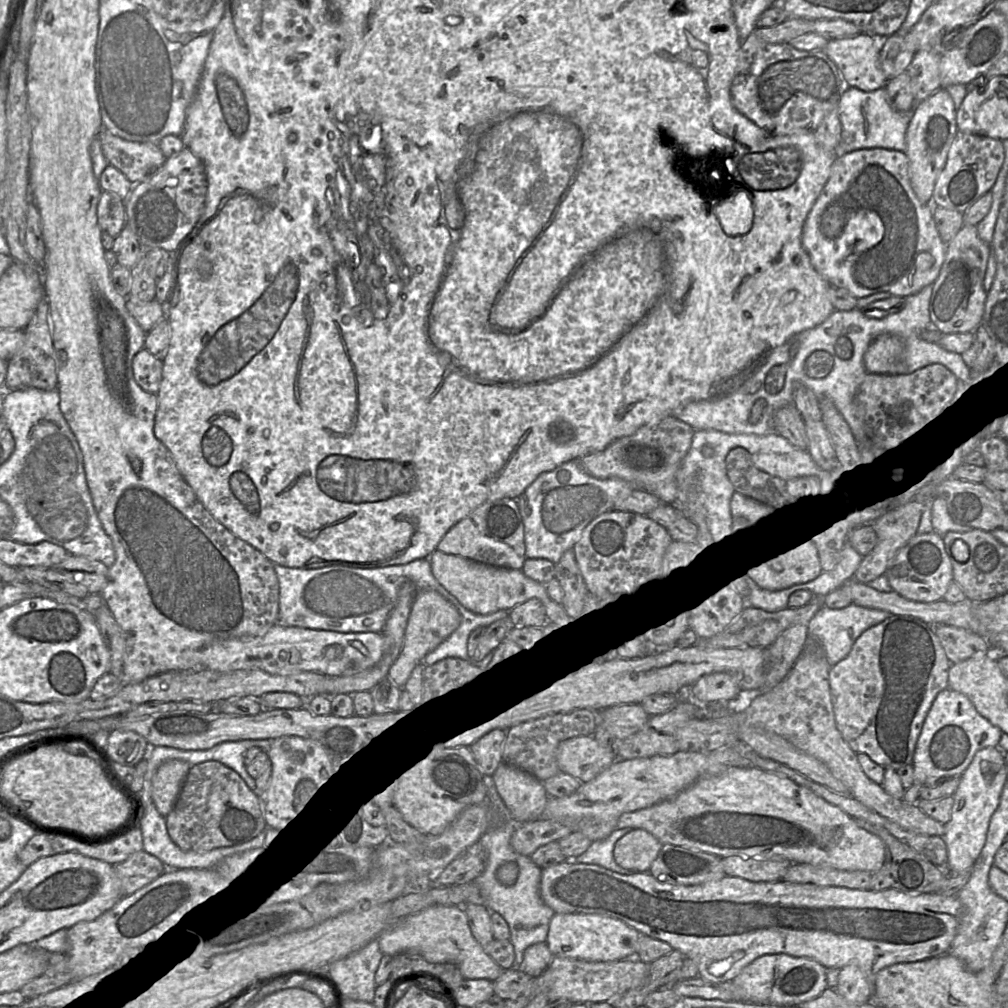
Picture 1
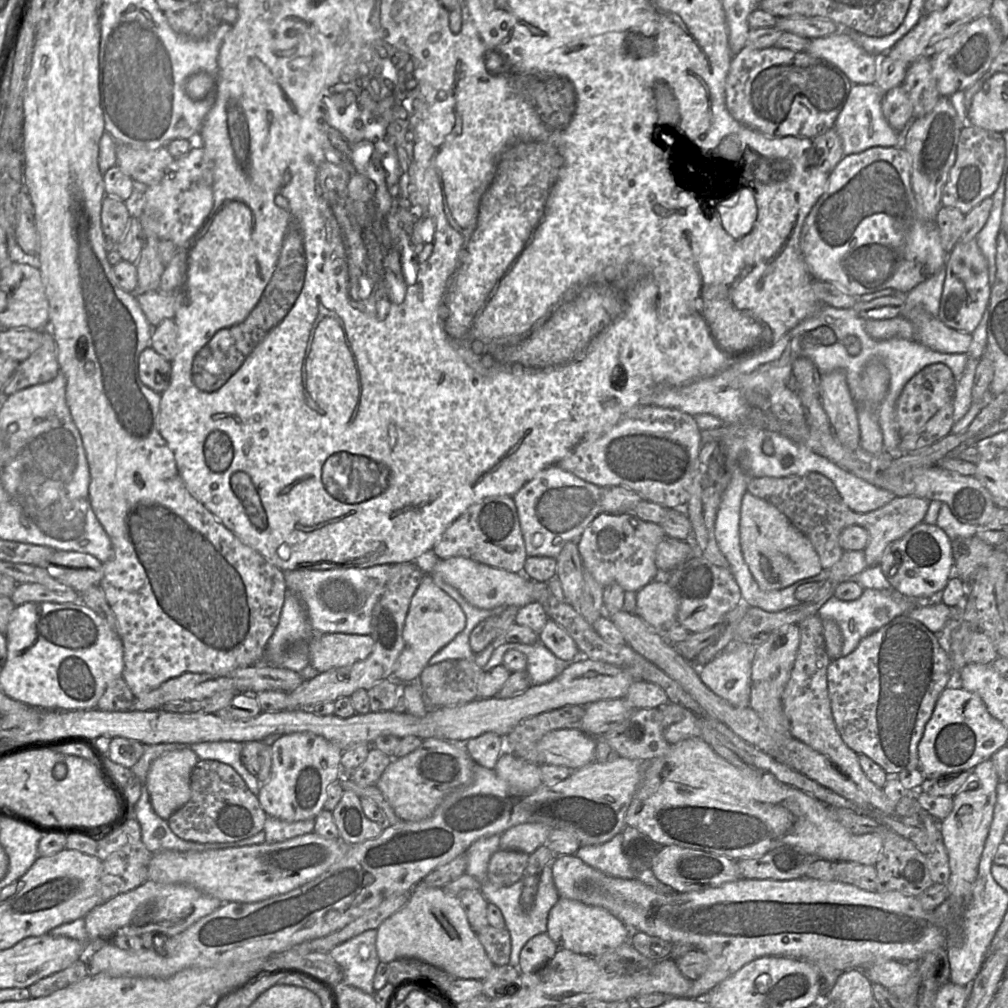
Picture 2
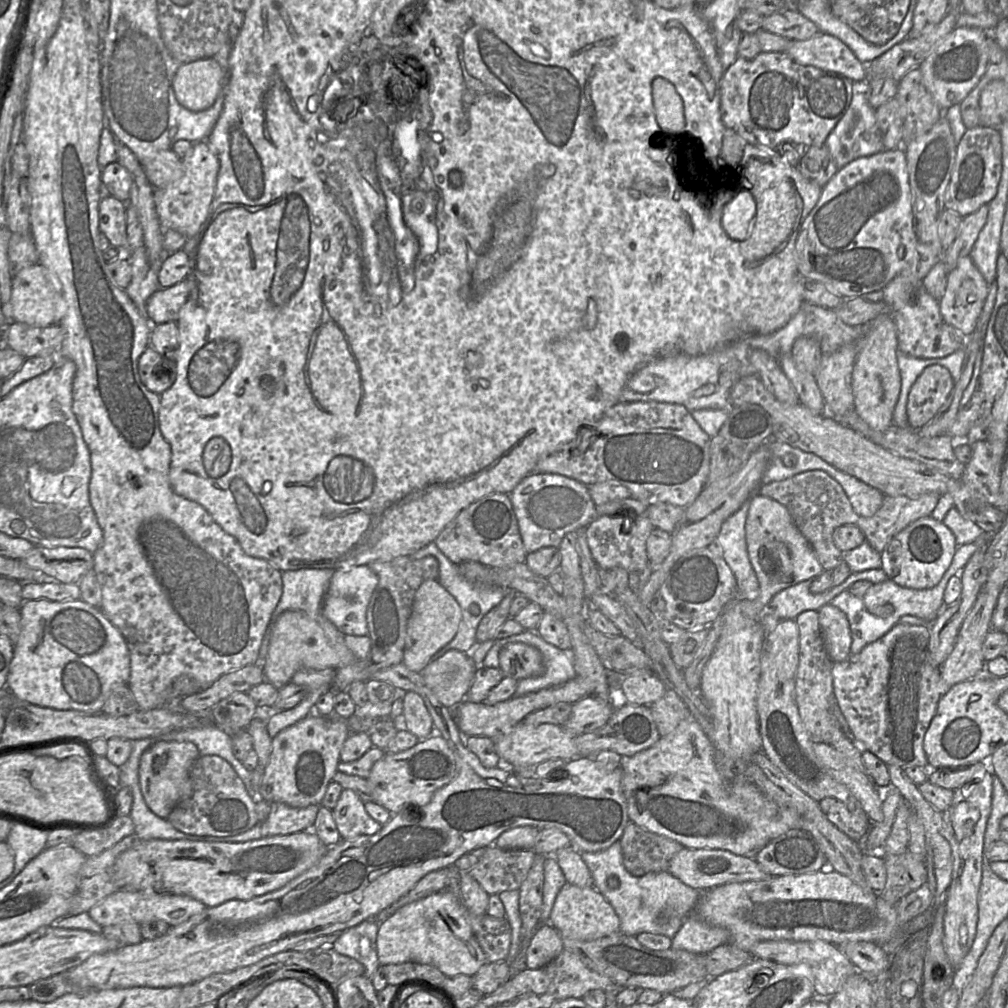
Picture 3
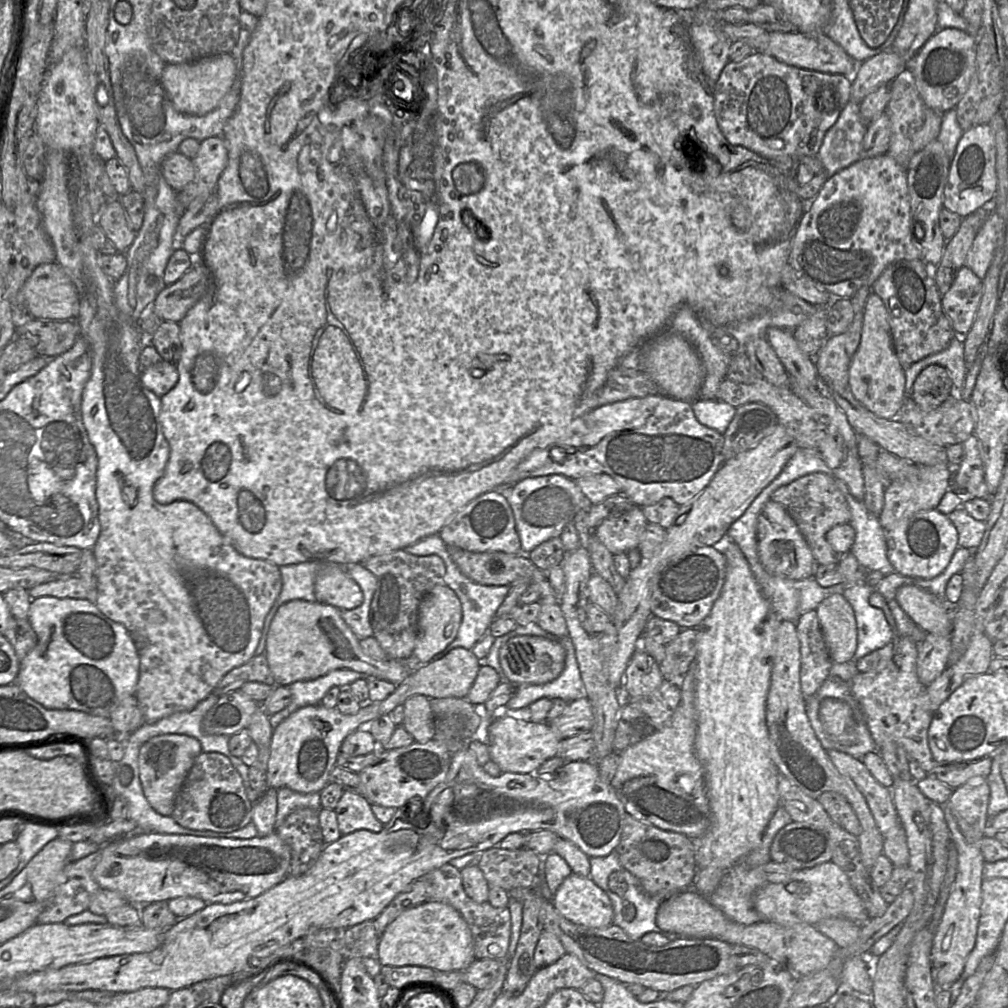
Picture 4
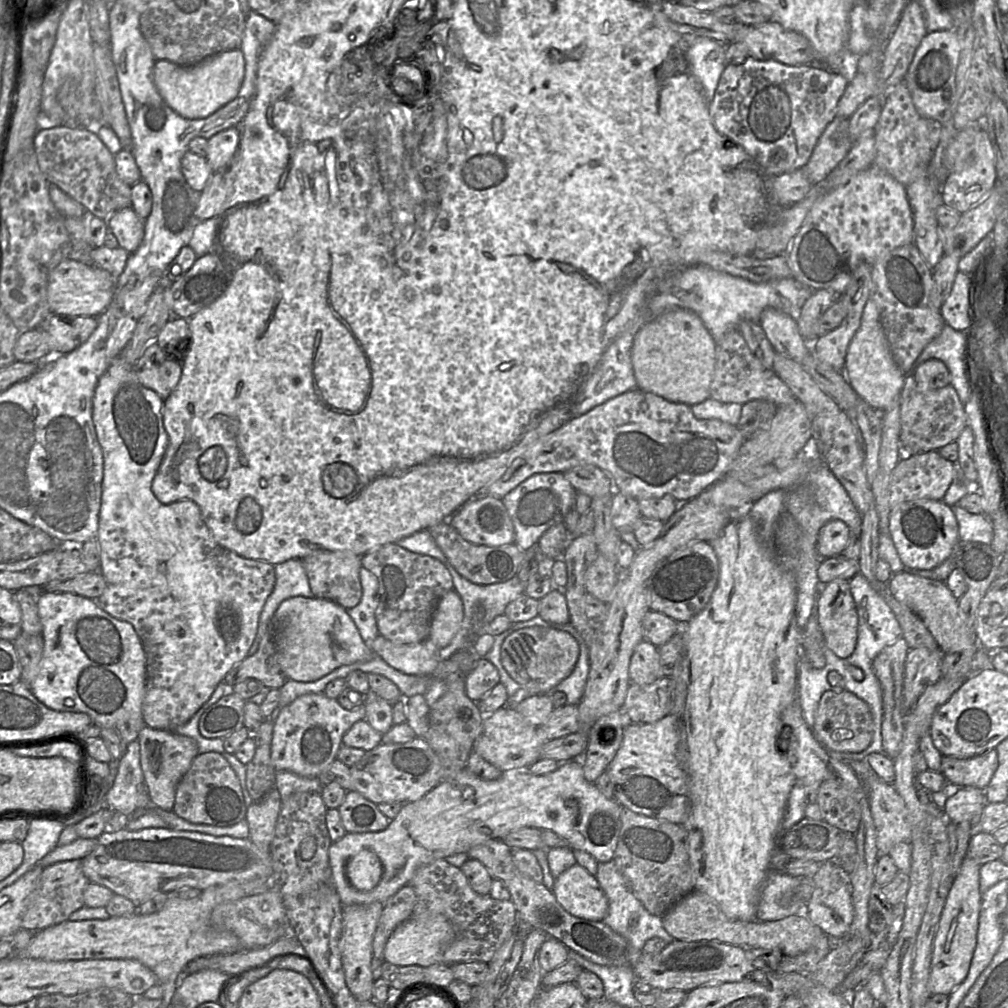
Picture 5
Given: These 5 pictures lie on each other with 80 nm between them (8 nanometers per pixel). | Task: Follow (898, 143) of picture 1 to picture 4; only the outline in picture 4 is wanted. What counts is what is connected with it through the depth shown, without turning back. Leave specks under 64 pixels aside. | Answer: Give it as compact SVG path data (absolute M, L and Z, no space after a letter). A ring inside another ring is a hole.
M849 101L835 124L826 132L816 155L829 178L861 159L867 126L860 114L859 104Z

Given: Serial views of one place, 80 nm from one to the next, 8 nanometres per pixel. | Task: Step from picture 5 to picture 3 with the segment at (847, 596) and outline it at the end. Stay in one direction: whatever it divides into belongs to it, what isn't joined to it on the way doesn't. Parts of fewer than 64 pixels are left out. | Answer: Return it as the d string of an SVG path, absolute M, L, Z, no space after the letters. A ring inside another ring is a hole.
M828 603L818 610L824 645L833 662L847 660L851 653L852 635L846 614Z

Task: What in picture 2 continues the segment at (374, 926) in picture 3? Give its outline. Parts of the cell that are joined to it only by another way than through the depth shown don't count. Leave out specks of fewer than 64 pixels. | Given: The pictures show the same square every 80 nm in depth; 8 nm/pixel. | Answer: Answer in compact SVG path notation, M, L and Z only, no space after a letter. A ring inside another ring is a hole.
M370 929L337 945L329 952L331 957L343 968L343 983L370 995L374 995L376 992L373 987L373 981L380 963L376 950L376 939L377 929Z

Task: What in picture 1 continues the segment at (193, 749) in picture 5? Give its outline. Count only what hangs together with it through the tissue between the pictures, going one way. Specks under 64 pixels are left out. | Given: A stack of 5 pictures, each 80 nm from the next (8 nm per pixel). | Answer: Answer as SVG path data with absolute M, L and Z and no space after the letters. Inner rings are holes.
M171 759L163 762L152 779L152 801L164 817L173 809L185 783L191 765L183 760Z

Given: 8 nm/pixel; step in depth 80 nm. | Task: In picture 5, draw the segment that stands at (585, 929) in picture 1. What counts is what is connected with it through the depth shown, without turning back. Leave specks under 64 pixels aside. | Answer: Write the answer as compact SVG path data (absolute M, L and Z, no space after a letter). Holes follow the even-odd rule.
M575 863L554 879L553 889L560 905L571 915L591 921L603 921L608 899L597 879Z

